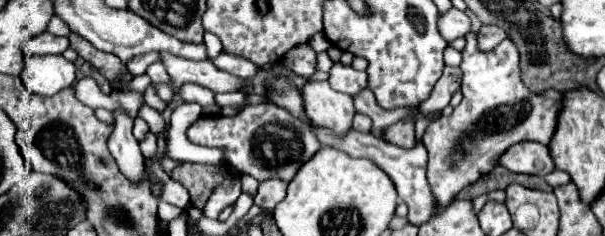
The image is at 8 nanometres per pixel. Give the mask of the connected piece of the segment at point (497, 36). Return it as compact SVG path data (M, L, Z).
M481 26L479 30L477 30L477 44L479 44L479 50L493 50L497 44L499 44L499 40L505 40L507 38L507 34L503 32L503 28L499 28L499 26Z

